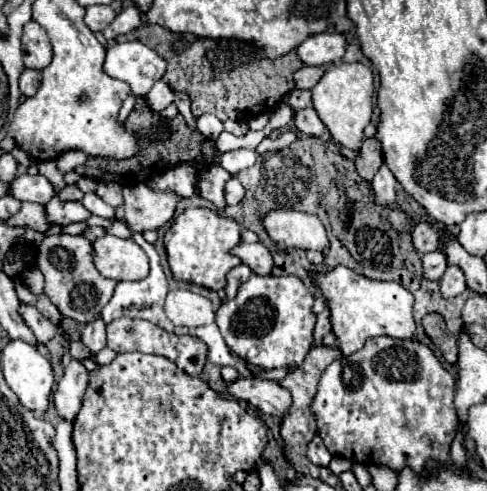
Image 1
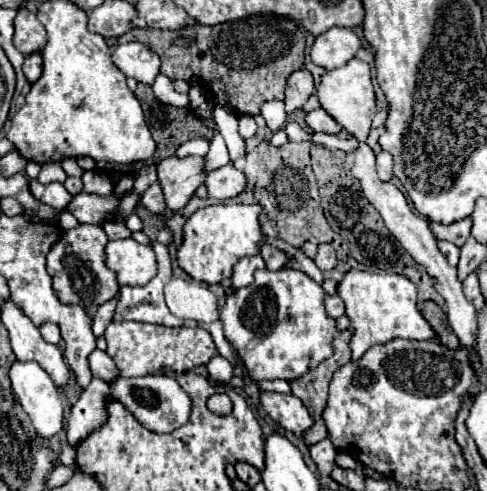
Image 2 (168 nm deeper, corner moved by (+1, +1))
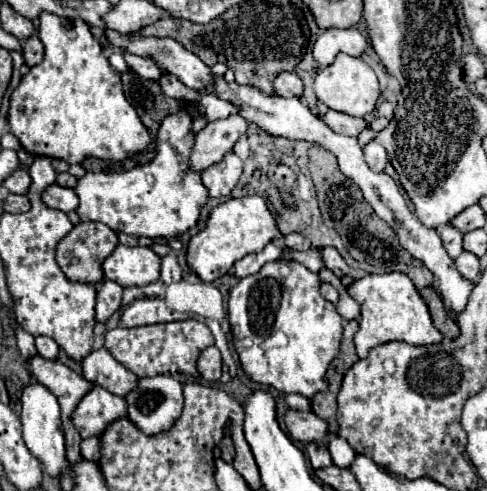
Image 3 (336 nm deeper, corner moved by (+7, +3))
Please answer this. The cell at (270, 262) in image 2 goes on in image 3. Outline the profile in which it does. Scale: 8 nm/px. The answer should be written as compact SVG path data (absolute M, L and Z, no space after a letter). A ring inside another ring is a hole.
M310 248L306 252L292 252L292 250L286 250L286 252L292 256L292 260L304 264L310 272L318 274L324 268L324 262L322 262L322 256L320 256L320 248Z

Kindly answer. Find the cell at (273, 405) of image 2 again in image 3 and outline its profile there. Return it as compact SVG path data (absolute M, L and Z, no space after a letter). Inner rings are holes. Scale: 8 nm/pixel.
M290 408L286 412L286 428L290 436L302 444L316 442L328 448L328 422L318 418L314 412L298 412Z

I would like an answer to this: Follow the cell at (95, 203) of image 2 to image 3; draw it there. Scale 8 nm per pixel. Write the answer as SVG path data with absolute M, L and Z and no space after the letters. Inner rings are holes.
M188 106L170 114L158 128L156 156L132 170L124 172L86 172L78 184L76 194L80 198L78 216L82 222L94 220L110 226L116 232L126 232L134 238L176 238L198 224L200 208L208 204L208 188L202 184L202 174L192 170L192 122Z

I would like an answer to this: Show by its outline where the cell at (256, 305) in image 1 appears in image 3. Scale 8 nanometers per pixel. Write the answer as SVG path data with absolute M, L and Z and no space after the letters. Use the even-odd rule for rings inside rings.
M294 260L268 262L260 272L242 278L230 292L228 318L234 334L234 346L240 356L240 364L254 382L274 386L282 394L302 394L312 398L328 388L326 370L340 352L340 340L344 320L336 312L336 306L320 296L320 278Z

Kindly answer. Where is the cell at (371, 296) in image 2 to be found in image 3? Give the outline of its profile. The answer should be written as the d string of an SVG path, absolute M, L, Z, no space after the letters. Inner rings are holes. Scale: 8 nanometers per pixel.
M390 272L390 274L368 274L358 278L350 288L348 294L360 304L362 314L358 318L360 330L354 338L356 352L360 358L368 356L368 352L374 346L386 344L386 342L406 342L412 346L426 346L442 342L442 334L438 328L434 328L428 306L424 304L420 292L412 284L412 280L402 272Z

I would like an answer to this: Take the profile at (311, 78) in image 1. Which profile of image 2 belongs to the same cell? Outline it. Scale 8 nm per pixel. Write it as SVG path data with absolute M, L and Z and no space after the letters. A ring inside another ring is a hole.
M300 68L294 74L290 74L286 84L286 98L284 98L286 114L292 114L294 110L302 108L312 92L314 92L314 80L306 68Z

